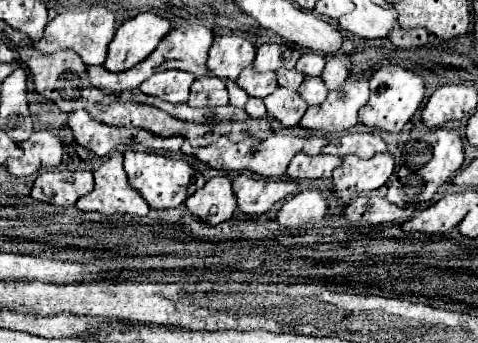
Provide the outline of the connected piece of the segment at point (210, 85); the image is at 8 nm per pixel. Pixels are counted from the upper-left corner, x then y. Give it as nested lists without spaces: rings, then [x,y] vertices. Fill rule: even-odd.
[[[199,77],[193,85],[191,85],[191,97],[187,101],[187,105],[191,107],[211,107],[211,105],[227,105],[229,97],[227,97],[227,89],[225,89],[225,81],[217,79],[217,77]]]

